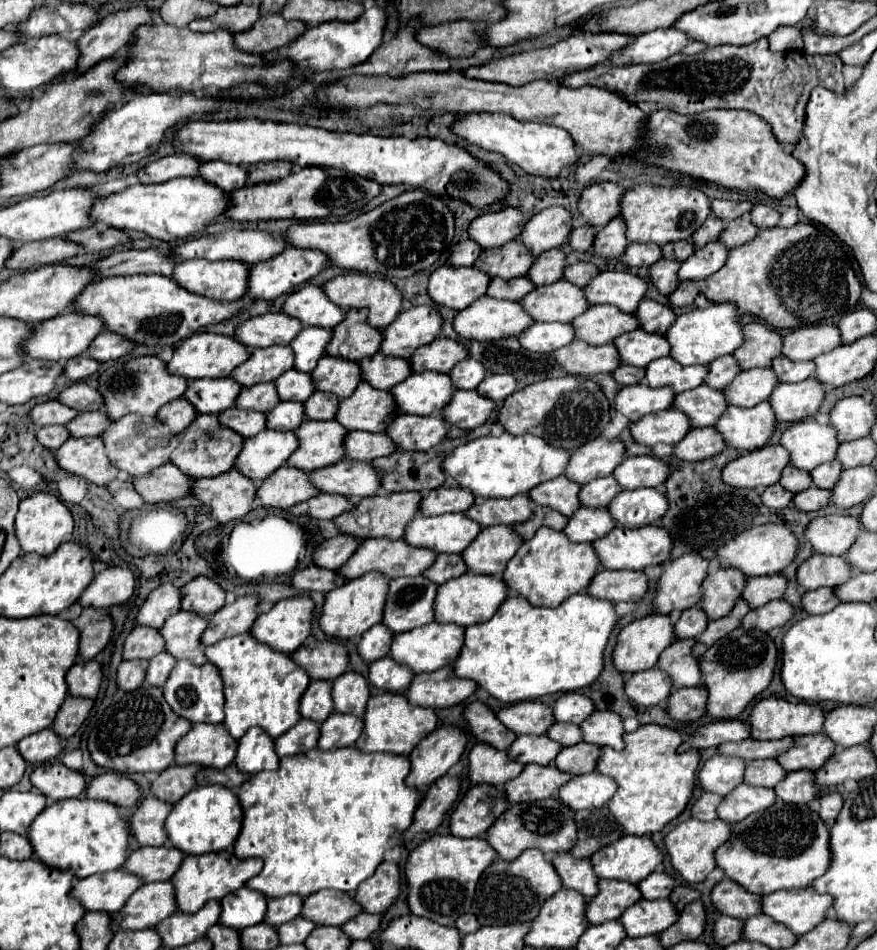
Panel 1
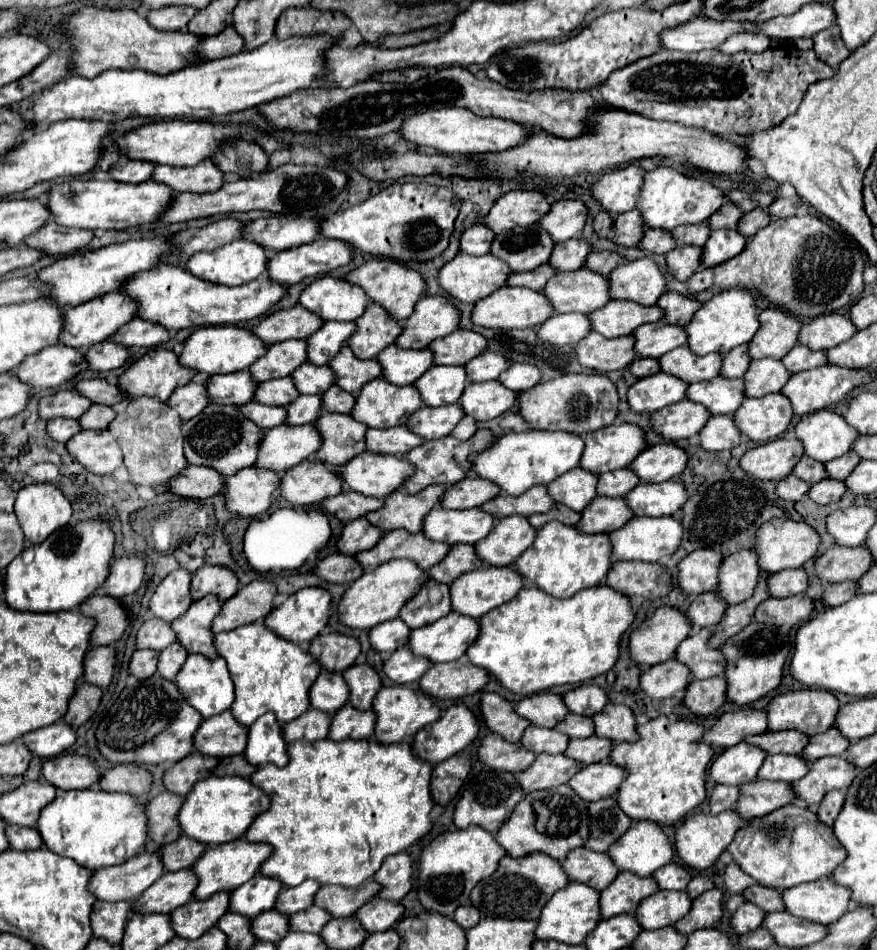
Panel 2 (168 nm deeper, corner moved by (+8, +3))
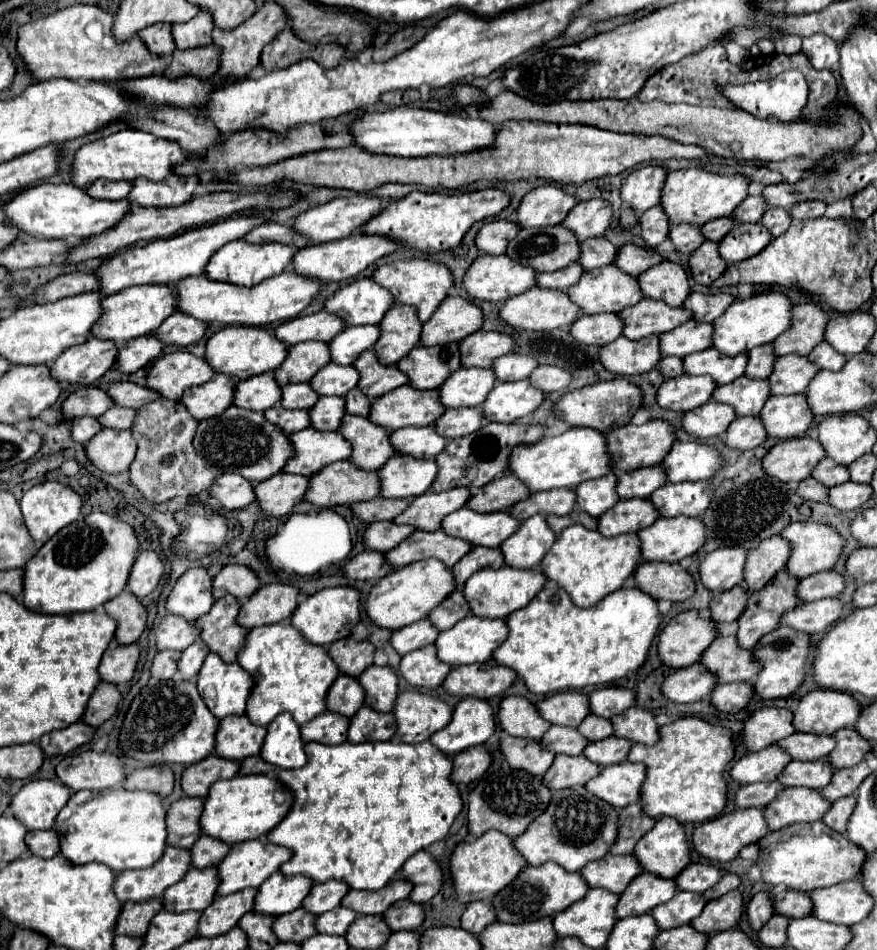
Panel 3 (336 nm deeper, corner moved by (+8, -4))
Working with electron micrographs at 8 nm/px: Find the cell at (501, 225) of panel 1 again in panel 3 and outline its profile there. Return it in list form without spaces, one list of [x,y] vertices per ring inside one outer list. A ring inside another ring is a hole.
[[[543,185],[529,191],[519,209],[517,223],[521,227],[543,227],[563,223],[567,213],[577,205],[577,199],[555,185]]]

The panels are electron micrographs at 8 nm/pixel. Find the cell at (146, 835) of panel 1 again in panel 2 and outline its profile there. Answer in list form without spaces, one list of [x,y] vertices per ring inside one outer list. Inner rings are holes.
[[[161,792],[155,798],[151,798],[145,806],[147,812],[147,828],[149,838],[157,842],[159,846],[169,844],[181,836],[181,830],[175,822],[175,816],[181,806],[181,796],[175,796],[171,792]]]

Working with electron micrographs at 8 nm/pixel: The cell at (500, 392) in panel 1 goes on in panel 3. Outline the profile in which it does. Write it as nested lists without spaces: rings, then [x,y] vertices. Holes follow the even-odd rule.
[[[541,365],[541,367],[529,377],[529,381],[531,381],[535,387],[551,393],[551,391],[559,391],[559,389],[569,387],[571,381],[573,381],[573,375],[571,375],[571,371],[567,371],[567,369],[563,369],[563,367]]]

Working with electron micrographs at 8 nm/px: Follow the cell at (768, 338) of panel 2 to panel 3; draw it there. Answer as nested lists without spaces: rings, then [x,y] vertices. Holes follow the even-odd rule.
[[[817,303],[795,305],[793,313],[795,315],[791,329],[773,341],[775,355],[789,355],[789,353],[809,355],[821,341],[825,341],[823,331],[831,317],[821,305]]]

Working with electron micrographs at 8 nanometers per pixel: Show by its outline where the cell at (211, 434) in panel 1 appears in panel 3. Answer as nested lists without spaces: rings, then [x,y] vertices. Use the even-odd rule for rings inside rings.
[[[231,405],[223,415],[203,419],[197,427],[193,443],[197,453],[201,453],[211,463],[213,473],[239,473],[251,483],[261,483],[277,475],[283,471],[287,459],[295,455],[289,437],[277,425],[263,419],[263,413],[247,411],[235,405]]]

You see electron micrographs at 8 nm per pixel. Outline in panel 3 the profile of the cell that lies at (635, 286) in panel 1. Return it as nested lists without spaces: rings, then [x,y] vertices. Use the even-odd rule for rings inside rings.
[[[663,261],[657,267],[651,267],[643,275],[639,275],[639,283],[645,297],[661,299],[671,307],[683,305],[691,291],[689,273],[683,265],[671,261]]]

